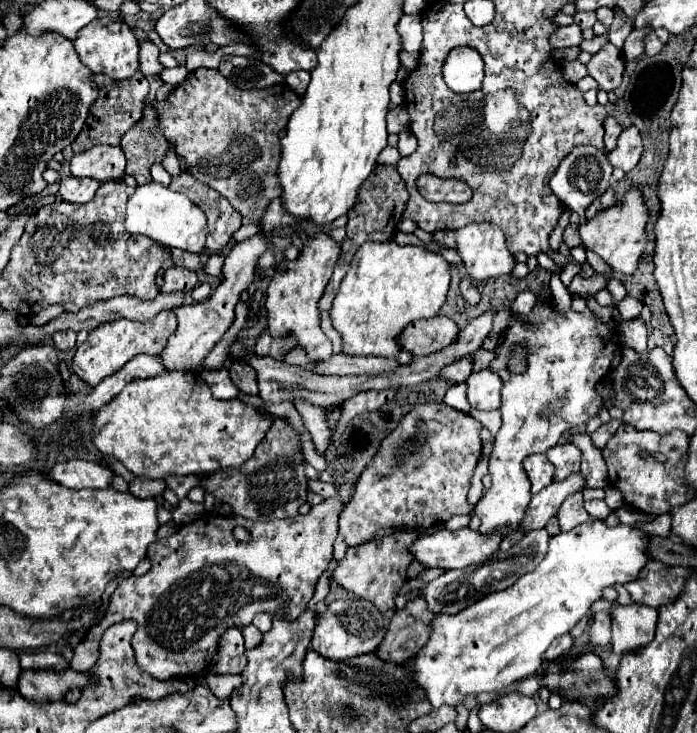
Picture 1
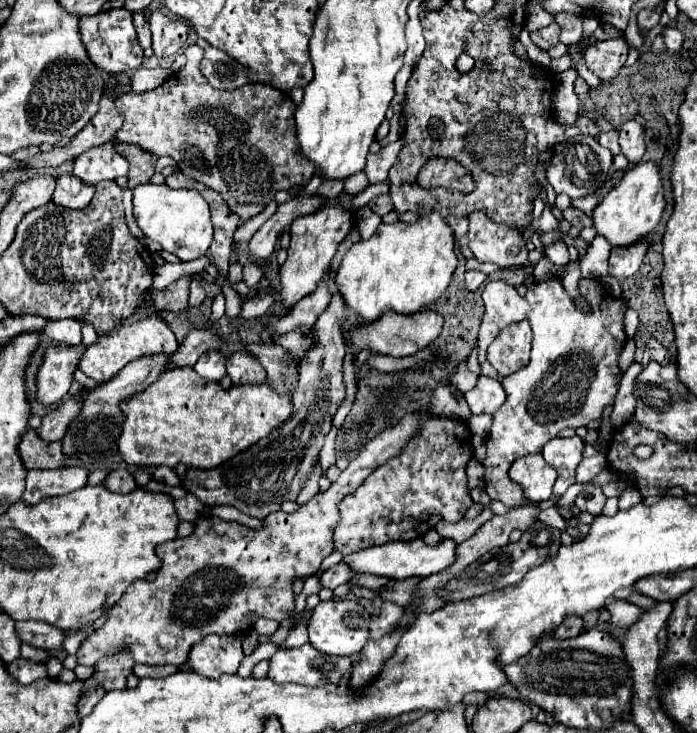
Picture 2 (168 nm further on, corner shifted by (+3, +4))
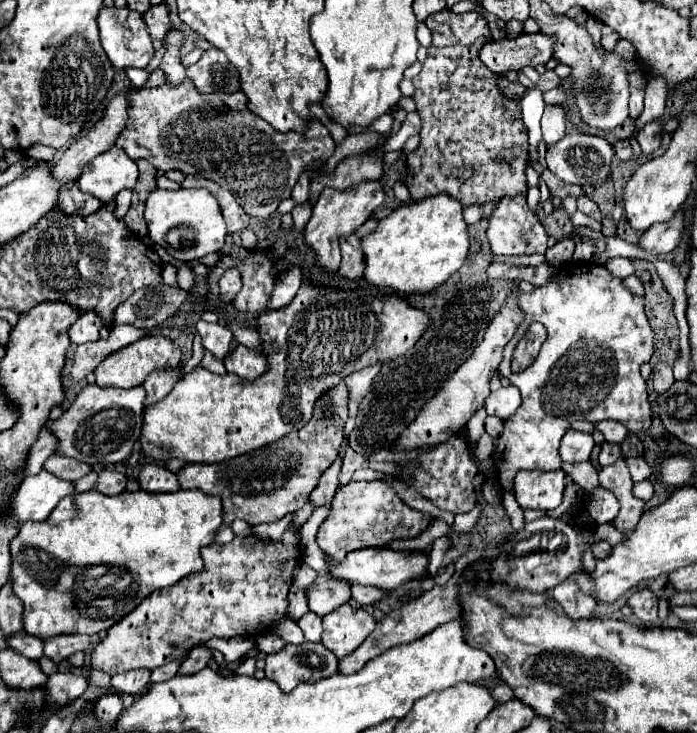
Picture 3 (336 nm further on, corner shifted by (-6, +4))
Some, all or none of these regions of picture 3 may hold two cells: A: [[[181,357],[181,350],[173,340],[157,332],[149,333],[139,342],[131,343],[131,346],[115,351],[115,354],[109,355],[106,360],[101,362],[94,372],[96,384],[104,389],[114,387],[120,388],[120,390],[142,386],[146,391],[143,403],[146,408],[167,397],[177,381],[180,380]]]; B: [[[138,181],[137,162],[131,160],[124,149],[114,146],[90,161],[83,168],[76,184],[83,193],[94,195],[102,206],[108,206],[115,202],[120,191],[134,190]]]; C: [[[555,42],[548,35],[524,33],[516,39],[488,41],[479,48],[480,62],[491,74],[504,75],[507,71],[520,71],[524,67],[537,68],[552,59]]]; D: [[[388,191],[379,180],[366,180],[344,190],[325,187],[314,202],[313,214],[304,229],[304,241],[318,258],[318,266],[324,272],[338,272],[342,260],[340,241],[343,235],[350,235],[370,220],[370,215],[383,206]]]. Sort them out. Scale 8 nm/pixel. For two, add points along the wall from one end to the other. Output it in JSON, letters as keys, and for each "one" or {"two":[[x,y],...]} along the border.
{"A":{"two":[[179,364],[172,369],[155,370],[144,379],[142,385]]},"B":"one","C":"one","D":"one"}

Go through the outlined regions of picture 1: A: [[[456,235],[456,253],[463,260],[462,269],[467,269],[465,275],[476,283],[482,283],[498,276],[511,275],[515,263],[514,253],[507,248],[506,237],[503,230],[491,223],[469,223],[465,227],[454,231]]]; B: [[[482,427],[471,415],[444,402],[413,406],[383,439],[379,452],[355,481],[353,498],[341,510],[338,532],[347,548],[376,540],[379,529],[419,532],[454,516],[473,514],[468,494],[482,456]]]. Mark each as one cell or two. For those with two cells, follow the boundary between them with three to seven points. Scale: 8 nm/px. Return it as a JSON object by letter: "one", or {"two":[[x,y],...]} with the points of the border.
{"A":"one","B":"one"}

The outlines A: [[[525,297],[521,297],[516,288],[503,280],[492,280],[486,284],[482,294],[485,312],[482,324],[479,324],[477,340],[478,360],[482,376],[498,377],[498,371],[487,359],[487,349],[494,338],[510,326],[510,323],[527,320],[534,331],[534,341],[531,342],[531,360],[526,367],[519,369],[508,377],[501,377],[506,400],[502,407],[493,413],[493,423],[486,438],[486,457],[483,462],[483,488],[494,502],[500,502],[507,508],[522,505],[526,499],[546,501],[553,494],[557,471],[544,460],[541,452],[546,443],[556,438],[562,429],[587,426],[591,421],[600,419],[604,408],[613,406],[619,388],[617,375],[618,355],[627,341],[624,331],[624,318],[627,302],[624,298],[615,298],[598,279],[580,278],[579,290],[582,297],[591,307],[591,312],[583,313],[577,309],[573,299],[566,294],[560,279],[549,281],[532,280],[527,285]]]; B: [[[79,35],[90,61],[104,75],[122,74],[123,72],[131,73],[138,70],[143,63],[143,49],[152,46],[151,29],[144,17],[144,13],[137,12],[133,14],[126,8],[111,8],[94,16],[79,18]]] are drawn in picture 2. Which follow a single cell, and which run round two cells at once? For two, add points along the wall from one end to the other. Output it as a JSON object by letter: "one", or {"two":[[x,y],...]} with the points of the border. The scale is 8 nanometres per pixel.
{"A":{"two":[[540,453],[526,453],[520,456],[508,469],[508,475],[519,485],[527,498]]},"B":{"two":[[133,14],[132,24],[137,41],[143,48]]}}

